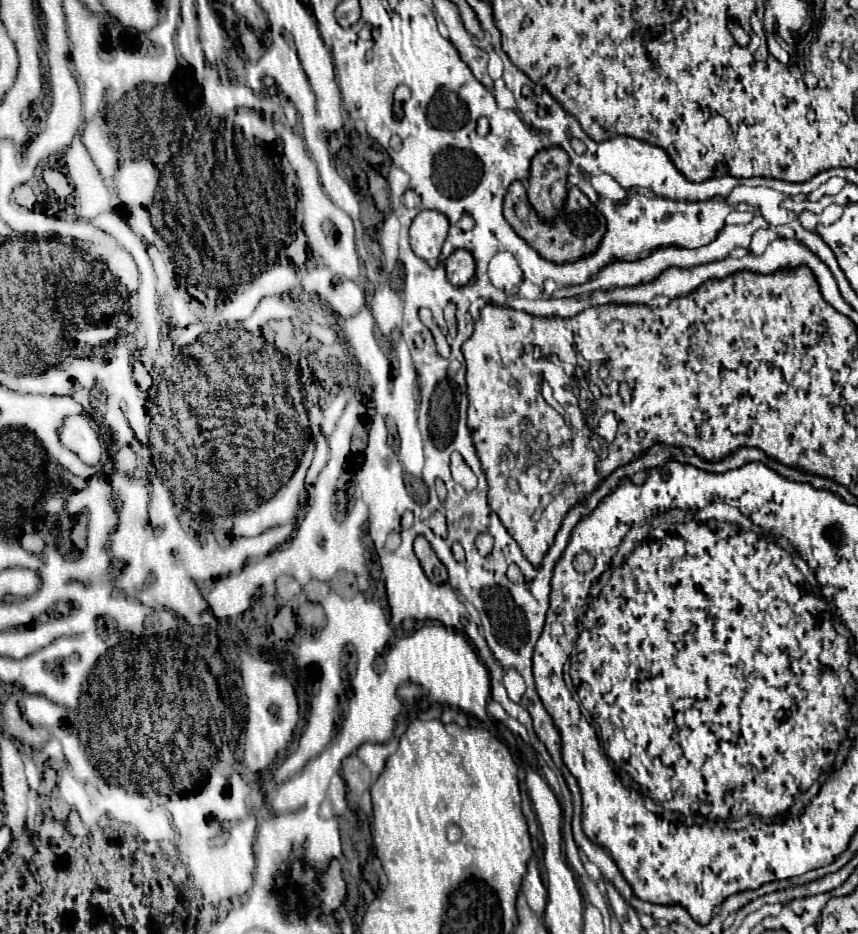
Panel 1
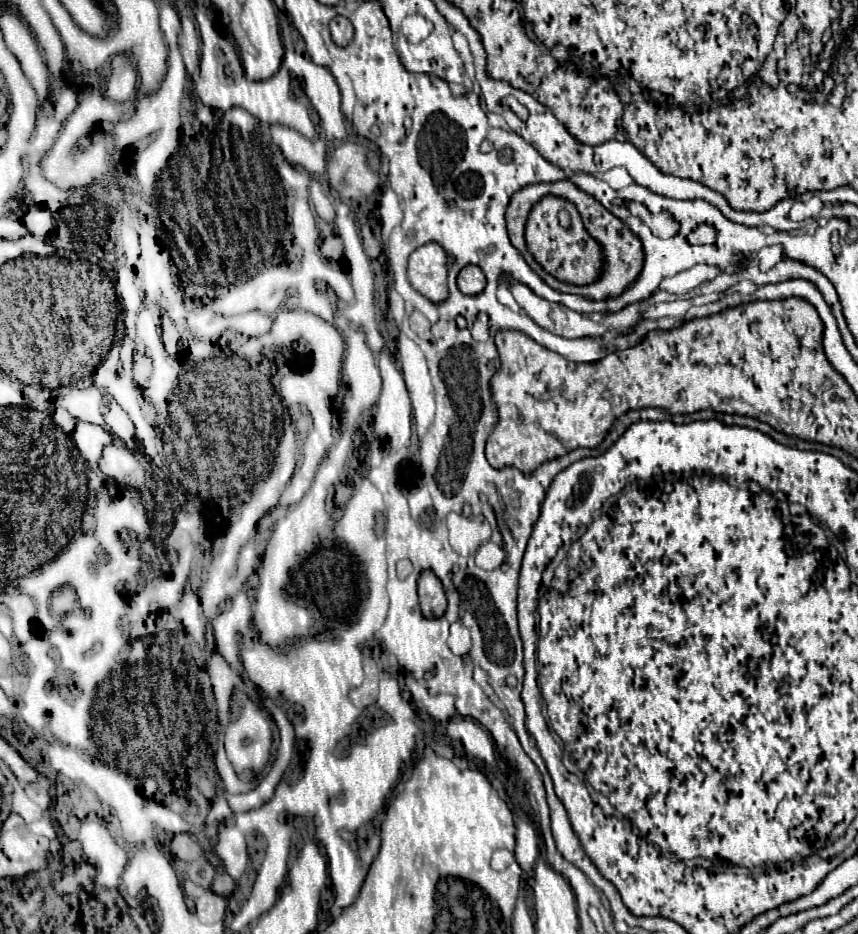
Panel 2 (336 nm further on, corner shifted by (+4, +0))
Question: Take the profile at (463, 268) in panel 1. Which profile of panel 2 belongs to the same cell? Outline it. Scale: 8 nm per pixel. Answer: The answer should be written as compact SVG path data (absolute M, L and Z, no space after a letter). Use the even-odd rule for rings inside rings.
M468 265L460 271L458 275L458 287L464 295L478 295L484 291L484 285L486 285L486 277L484 273L480 271L480 267L476 265Z

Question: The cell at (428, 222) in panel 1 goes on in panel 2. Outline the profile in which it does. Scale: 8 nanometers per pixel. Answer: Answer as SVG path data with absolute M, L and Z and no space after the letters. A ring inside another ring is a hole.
M428 243L410 255L408 281L432 303L442 303L448 297L448 257L438 243Z

